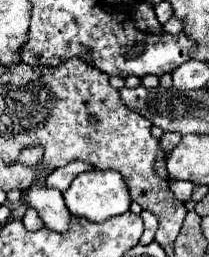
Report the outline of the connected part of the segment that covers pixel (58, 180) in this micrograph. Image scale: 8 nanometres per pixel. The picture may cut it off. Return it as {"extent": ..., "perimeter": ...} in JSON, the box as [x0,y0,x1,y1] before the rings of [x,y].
{"extent":[46,160,94,192],"perimeter":[[[74,160],[62,168],[56,168],[48,178],[46,178],[46,186],[48,188],[58,188],[60,192],[64,192],[72,180],[80,174],[80,172],[86,172],[86,170],[92,170],[94,166],[88,164],[88,162],[80,162],[80,160]]]}

